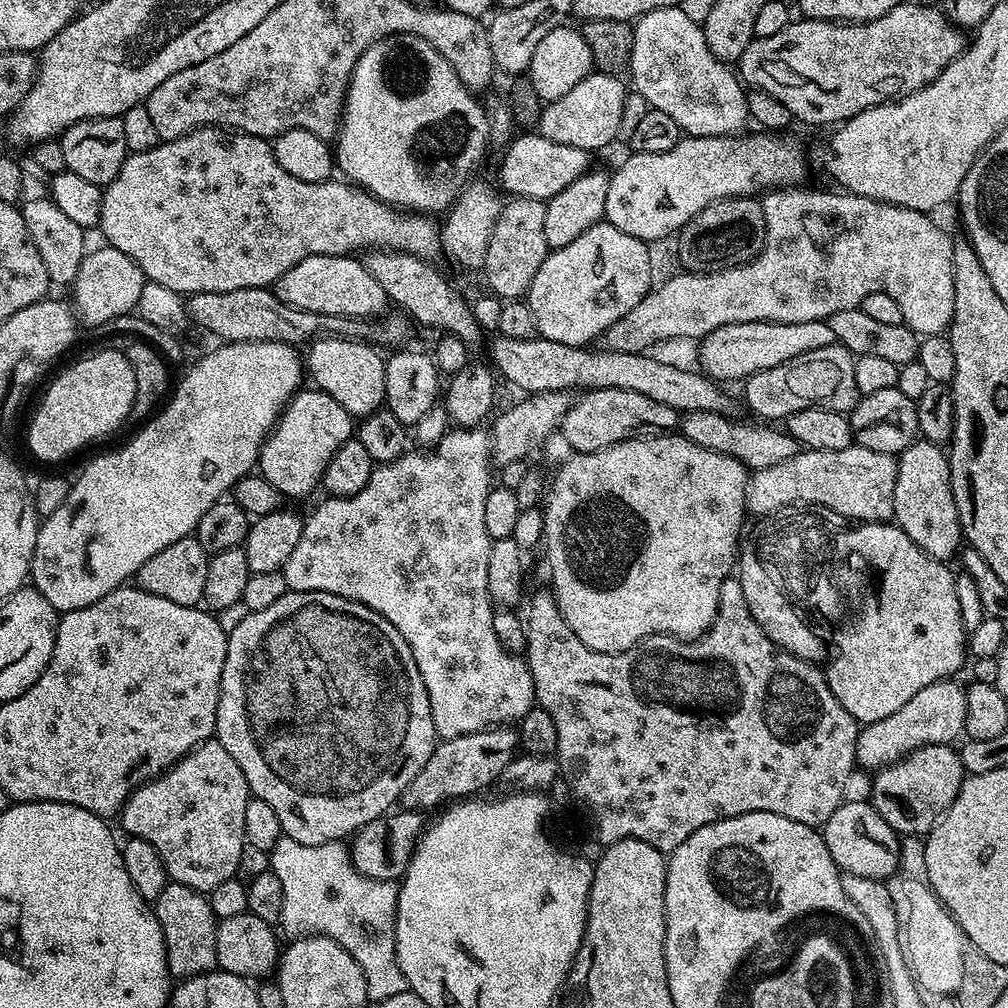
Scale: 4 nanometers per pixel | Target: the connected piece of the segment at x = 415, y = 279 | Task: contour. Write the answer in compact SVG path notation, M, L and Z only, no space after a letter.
M372 250L363 257L362 263L370 275L376 279L378 286L386 290L389 301L397 304L401 313L407 314L413 321L425 324L428 328L441 328L441 333L457 336L463 344L475 346L482 339L478 322L474 322L471 303L463 300L452 289L452 284L439 272L435 263L419 260L405 252L381 252Z

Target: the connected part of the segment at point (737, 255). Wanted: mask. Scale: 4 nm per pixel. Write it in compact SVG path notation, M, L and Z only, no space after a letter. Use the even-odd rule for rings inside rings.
M733 196L731 200L713 200L675 237L676 256L685 272L721 272L739 264L748 264L762 250L766 238L764 205L751 196Z

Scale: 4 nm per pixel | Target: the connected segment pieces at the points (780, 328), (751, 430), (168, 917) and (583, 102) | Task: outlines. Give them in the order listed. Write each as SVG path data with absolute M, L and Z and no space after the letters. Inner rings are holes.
M827 320L810 322L742 322L727 324L699 341L699 371L717 382L737 380L743 382L755 372L770 370L806 354L810 350L822 350L822 346L835 344L834 330Z
M694 410L683 413L678 420L679 435L685 436L694 446L706 446L706 450L714 450L718 454L726 454L738 462L742 462L745 468L755 470L766 466L775 466L777 462L786 462L798 451L798 445L793 436L787 431L769 426L764 422L752 422L756 424L742 424L738 420L731 420L724 412L711 412L710 410Z
M169 882L162 890L162 894L158 894L154 907L164 935L169 976L188 980L192 976L202 976L213 971L217 967L218 958L216 945L218 918L210 906L207 895L195 892L190 886Z
M593 71L591 76L582 78L574 90L562 94L562 98L547 101L540 109L539 135L550 138L550 142L558 142L562 146L578 146L590 154L596 154L599 148L607 146L618 137L618 126L622 122L622 106L626 95L623 79L620 76L607 76L605 72Z

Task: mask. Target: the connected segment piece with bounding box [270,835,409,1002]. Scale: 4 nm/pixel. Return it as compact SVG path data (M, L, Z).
M281 835L270 853L270 870L278 874L282 882L282 914L279 927L289 932L289 937L325 936L338 942L358 966L366 978L369 1001L379 1002L394 998L394 994L409 991L406 974L398 966L396 957L396 907L398 906L399 887L391 880L375 880L362 874L354 866L352 854L347 843L335 840L318 846L306 846Z

